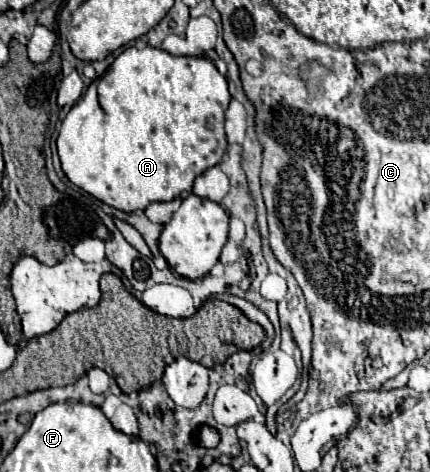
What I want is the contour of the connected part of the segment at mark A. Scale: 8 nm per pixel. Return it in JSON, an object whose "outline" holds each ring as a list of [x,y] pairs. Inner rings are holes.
{"outline":[[[128,47],[124,49],[116,59],[114,63],[108,67],[108,71],[95,80],[86,93],[80,97],[80,101],[70,109],[70,113],[66,115],[66,119],[62,121],[62,127],[60,127],[60,133],[58,133],[58,139],[56,139],[56,145],[58,145],[58,155],[60,155],[60,161],[62,161],[62,169],[66,173],[66,177],[78,185],[80,189],[88,191],[90,195],[94,195],[96,199],[108,203],[110,207],[114,209],[120,209],[120,211],[138,211],[138,209],[146,209],[148,203],[154,203],[154,201],[172,201],[176,197],[182,197],[184,193],[190,193],[192,191],[192,185],[194,185],[194,179],[204,173],[206,169],[214,167],[220,163],[228,143],[226,143],[226,135],[224,135],[224,107],[228,107],[230,103],[230,93],[228,93],[228,81],[224,75],[218,73],[216,65],[208,59],[208,57],[176,57],[176,55],[170,55],[162,49],[156,49],[156,47],[144,47],[144,49],[136,49],[136,47]],[[134,109],[162,109],[162,113],[132,113],[132,119],[126,115],[126,113],[104,113],[104,111],[134,111]],[[208,119],[214,119],[214,125],[208,127]]]}

